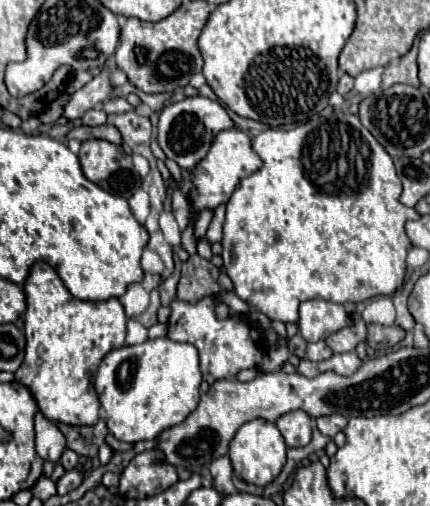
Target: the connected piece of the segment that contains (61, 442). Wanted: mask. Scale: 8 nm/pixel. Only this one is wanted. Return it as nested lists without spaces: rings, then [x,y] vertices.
[[[41,412],[35,416],[35,448],[43,460],[59,460],[65,450],[65,436]]]

